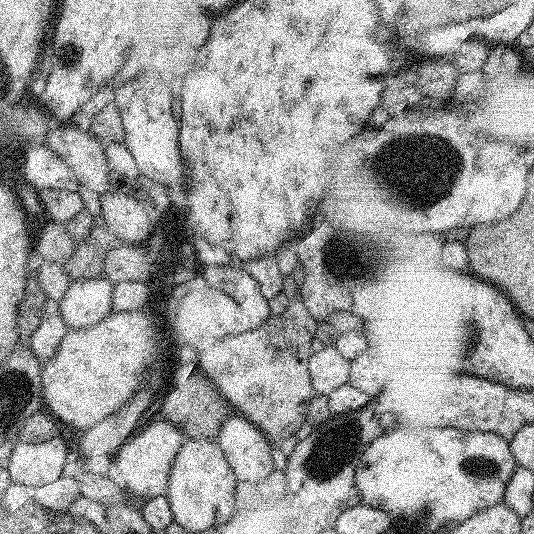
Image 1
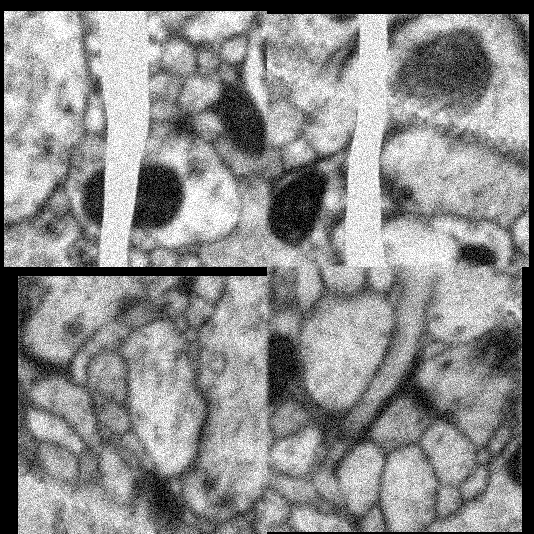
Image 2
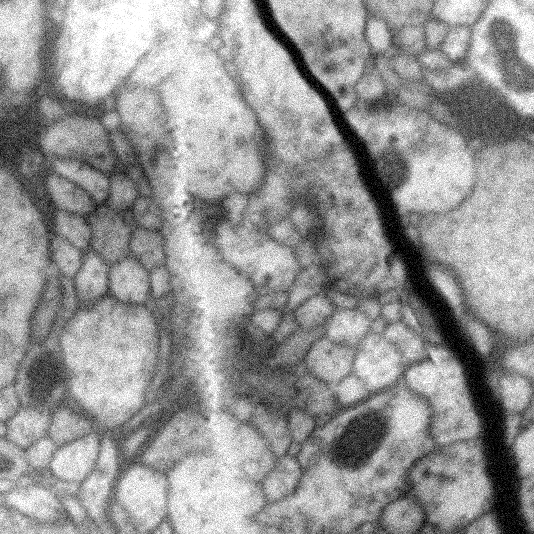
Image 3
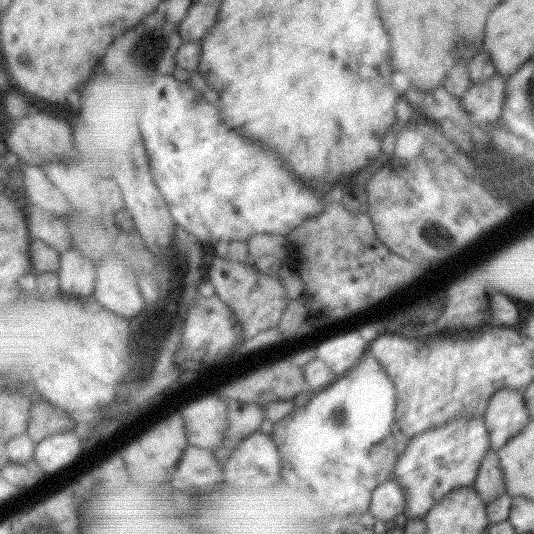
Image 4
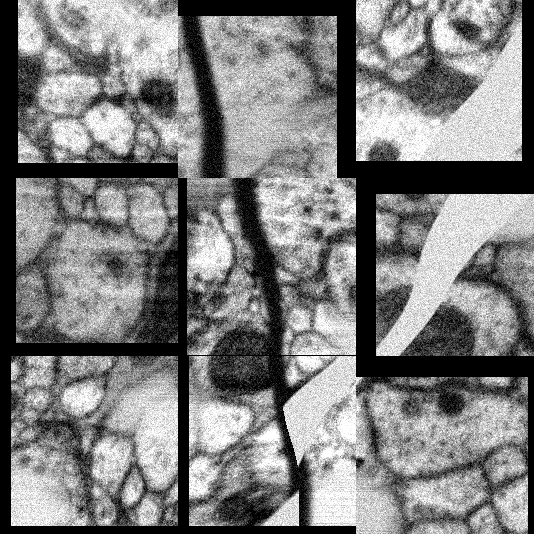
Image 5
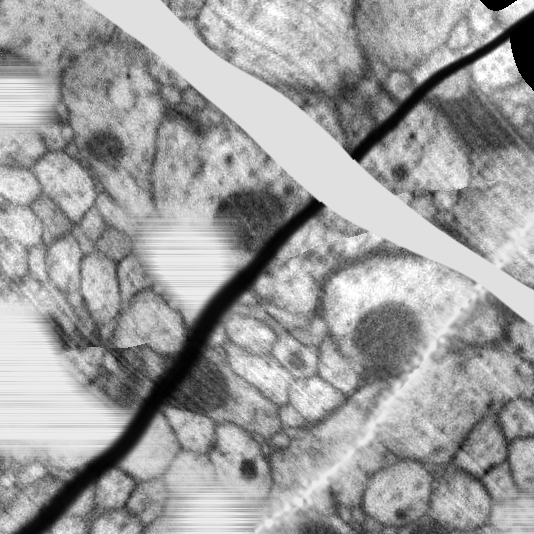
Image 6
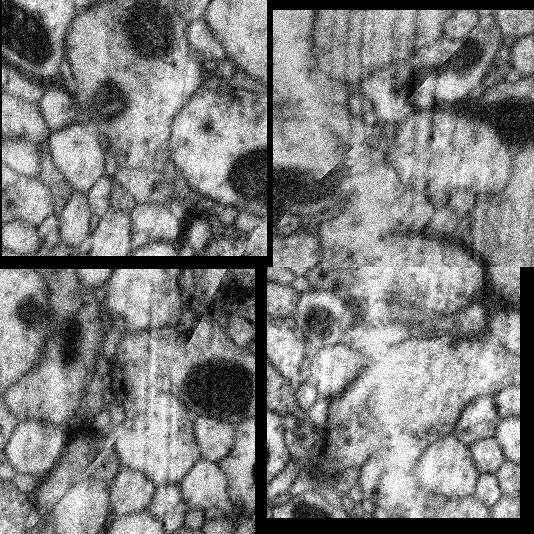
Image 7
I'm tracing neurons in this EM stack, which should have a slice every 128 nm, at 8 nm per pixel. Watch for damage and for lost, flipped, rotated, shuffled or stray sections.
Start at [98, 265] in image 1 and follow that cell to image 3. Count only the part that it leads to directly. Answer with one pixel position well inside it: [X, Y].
[112, 237]

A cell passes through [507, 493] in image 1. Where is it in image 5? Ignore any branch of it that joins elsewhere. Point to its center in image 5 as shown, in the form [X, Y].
[482, 523]

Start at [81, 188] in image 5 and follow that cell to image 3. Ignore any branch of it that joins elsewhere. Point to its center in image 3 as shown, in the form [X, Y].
[74, 228]

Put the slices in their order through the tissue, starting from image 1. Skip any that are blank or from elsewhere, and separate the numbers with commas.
1, 2, 3, 4, 5, 6, 7

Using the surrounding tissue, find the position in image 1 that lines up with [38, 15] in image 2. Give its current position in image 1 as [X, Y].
[314, 2]

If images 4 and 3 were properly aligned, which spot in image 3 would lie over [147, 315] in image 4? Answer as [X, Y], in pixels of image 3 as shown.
[154, 297]

